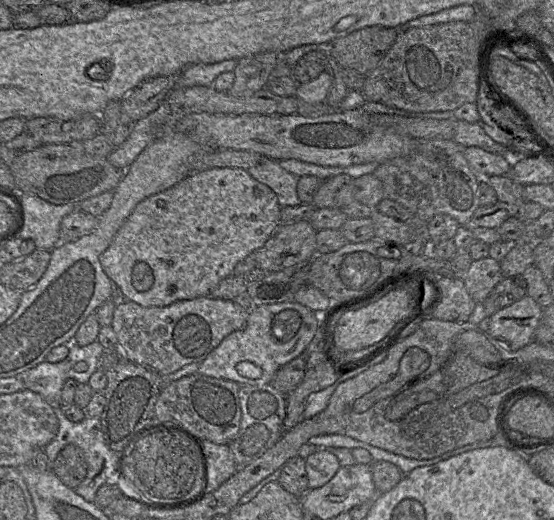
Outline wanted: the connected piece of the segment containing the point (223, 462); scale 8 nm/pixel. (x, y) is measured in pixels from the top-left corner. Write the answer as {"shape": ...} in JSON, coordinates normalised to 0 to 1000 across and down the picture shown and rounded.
{"shape":[[[368,846],[363,856],[370,908],[370,944],[381,948],[410,925],[426,906],[428,894],[413,858]]]}

